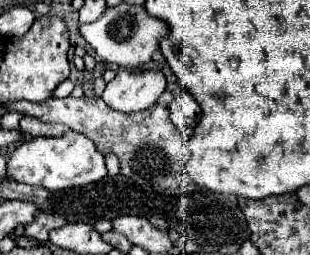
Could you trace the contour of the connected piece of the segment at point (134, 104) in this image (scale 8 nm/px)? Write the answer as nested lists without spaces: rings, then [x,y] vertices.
[[[117,71],[115,79],[107,83],[101,99],[117,111],[143,111],[157,103],[165,91],[165,77],[161,71]]]

